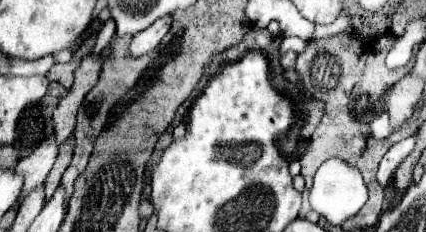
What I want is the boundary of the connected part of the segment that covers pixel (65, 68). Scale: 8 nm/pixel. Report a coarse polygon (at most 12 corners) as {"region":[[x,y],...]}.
{"region":[[93,42],[75,50],[65,64],[55,64],[47,72],[49,82],[59,82],[69,90],[73,72],[81,58],[91,52]]}

